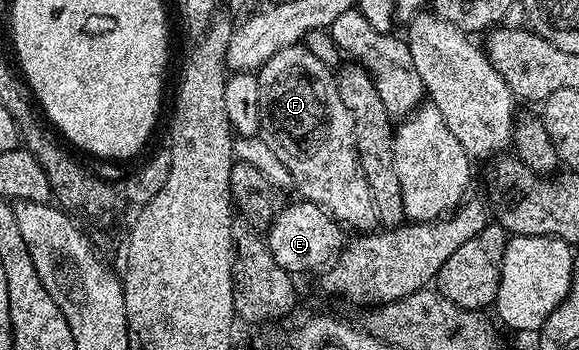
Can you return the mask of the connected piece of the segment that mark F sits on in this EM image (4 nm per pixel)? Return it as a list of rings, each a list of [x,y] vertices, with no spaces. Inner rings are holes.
[[[299,43],[276,51],[276,55],[272,55],[268,59],[268,63],[264,63],[261,69],[257,70],[256,76],[260,83],[260,136],[264,143],[268,143],[268,147],[272,147],[276,159],[280,159],[280,163],[284,163],[284,167],[288,167],[288,171],[294,180],[293,188],[298,189],[297,196],[303,201],[316,203],[325,213],[329,213],[335,221],[343,226],[349,227],[351,225],[352,228],[358,229],[354,231],[373,230],[378,225],[376,203],[372,203],[372,191],[368,191],[368,179],[364,179],[364,171],[360,167],[360,159],[356,151],[356,135],[352,131],[352,115],[348,115],[348,107],[344,107],[344,99],[340,99],[340,87],[338,86],[335,70],[320,62],[315,55],[312,55],[311,51],[308,51],[302,43]]]

